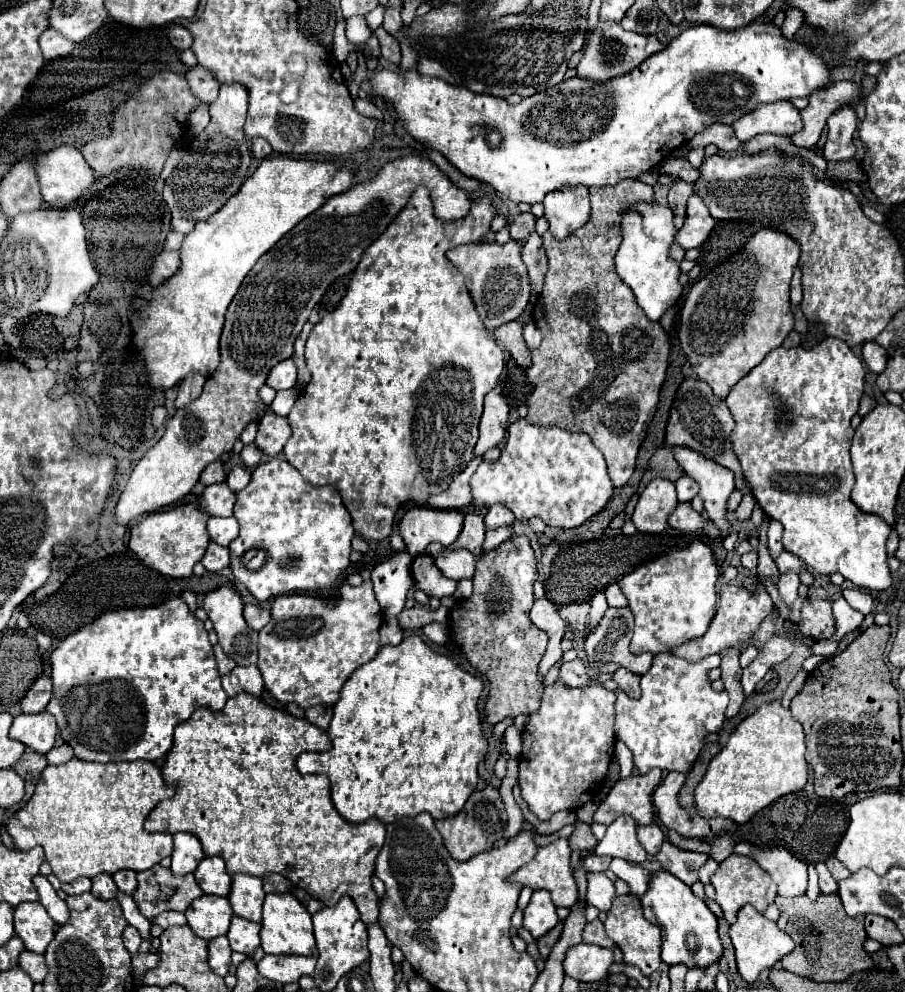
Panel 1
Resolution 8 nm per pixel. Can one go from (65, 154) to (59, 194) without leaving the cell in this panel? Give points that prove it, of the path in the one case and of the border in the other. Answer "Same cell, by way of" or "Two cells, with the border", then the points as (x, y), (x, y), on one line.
Same cell, by way of (70, 174)

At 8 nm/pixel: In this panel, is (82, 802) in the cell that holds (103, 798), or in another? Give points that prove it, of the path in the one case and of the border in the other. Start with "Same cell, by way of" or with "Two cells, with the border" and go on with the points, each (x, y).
Same cell, by way of (94, 801)

